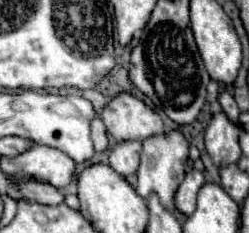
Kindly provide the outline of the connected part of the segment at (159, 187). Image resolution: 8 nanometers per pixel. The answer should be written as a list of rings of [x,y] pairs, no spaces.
[[[178,130],[166,132],[164,136],[152,136],[152,140],[144,140],[140,168],[138,168],[138,186],[136,186],[138,196],[142,196],[146,200],[150,194],[156,194],[160,198],[160,202],[164,204],[164,208],[168,208],[172,214],[176,214],[178,210],[174,206],[174,194],[176,194],[180,182],[184,180],[186,160],[188,160],[188,142]]]

